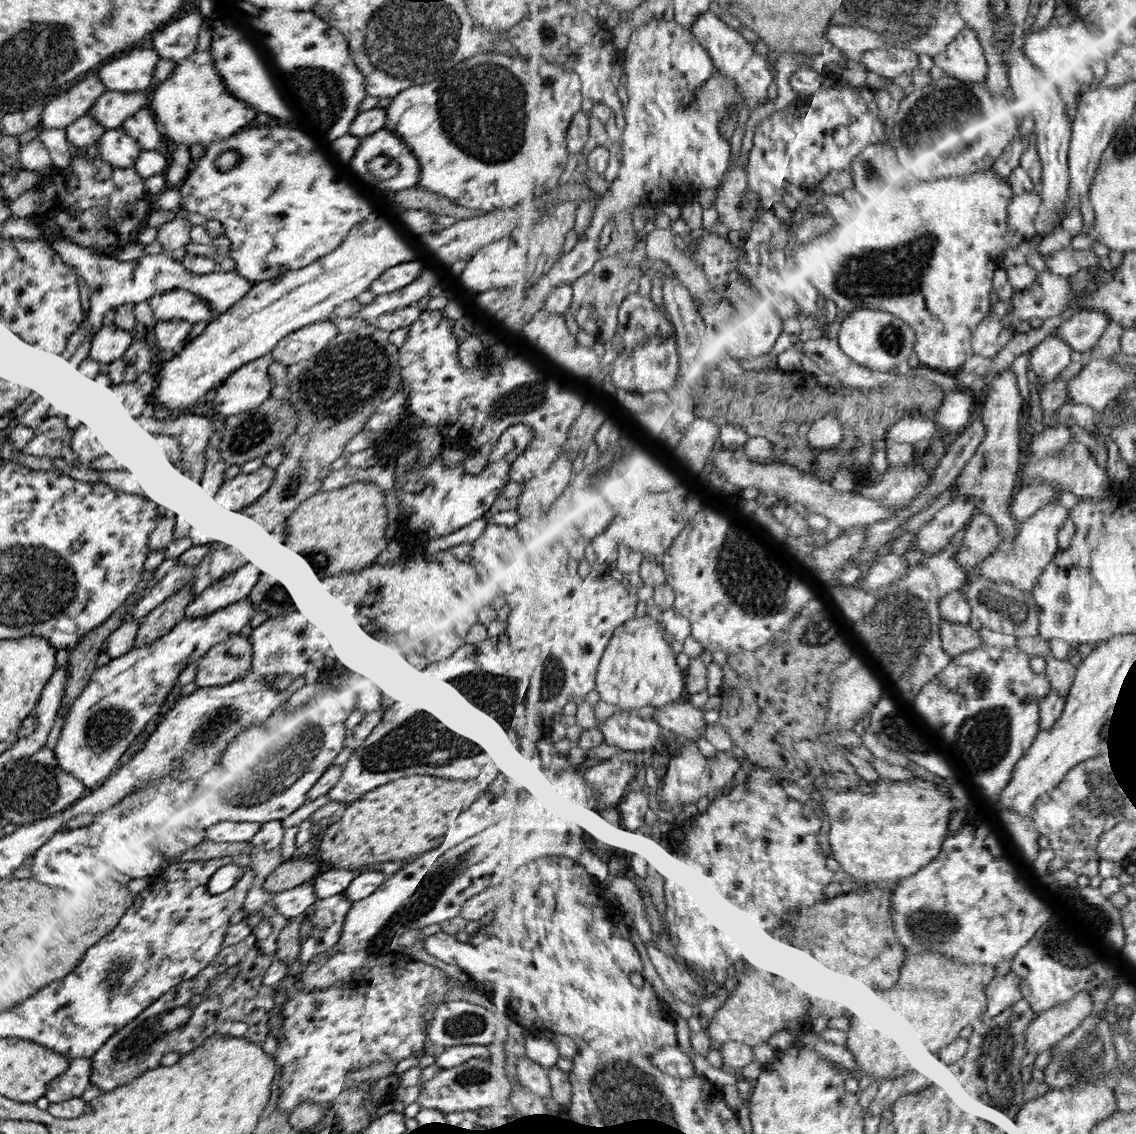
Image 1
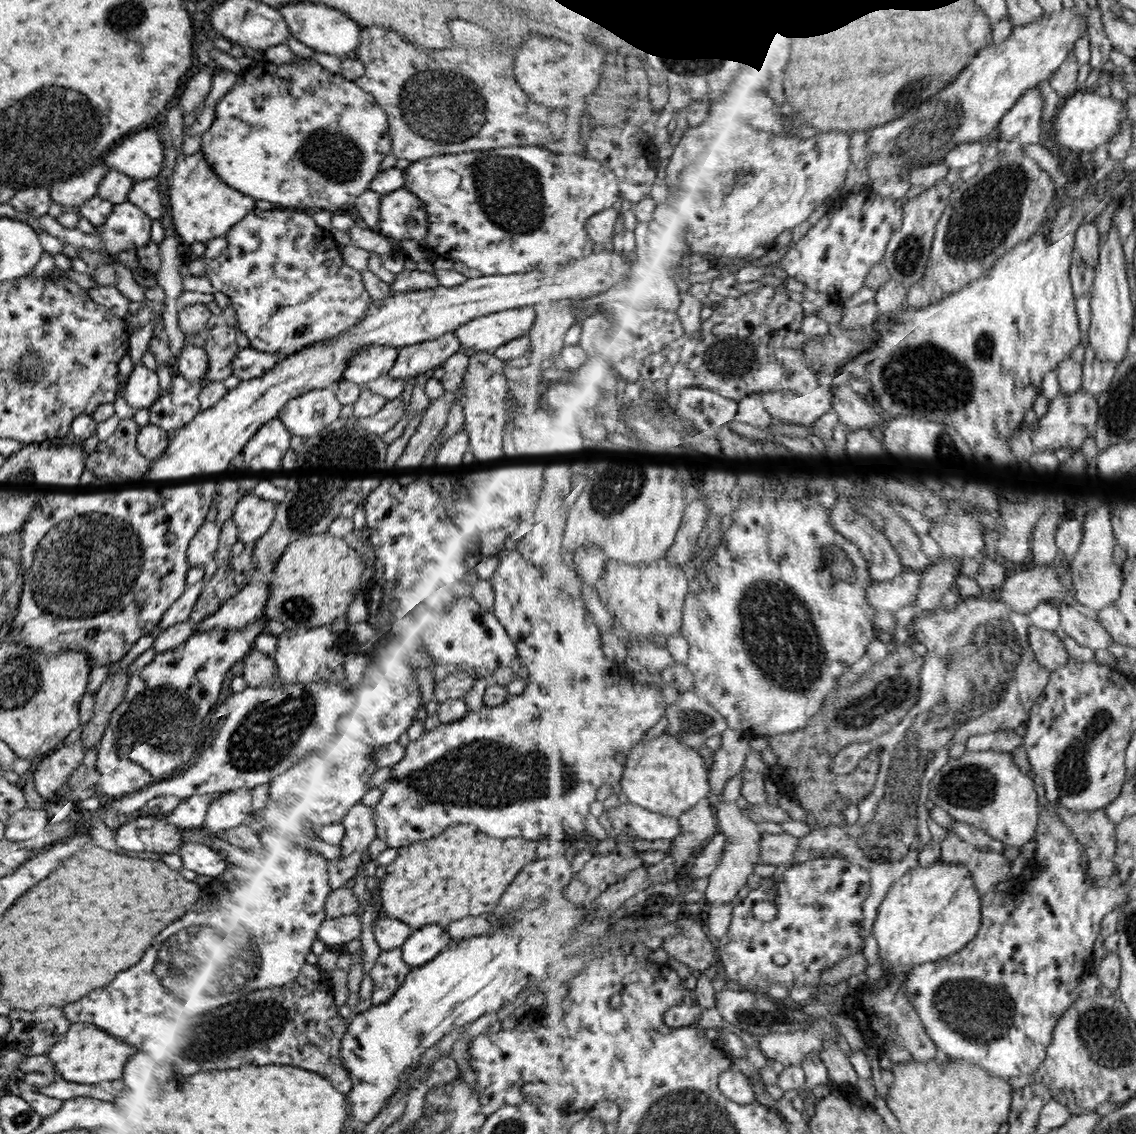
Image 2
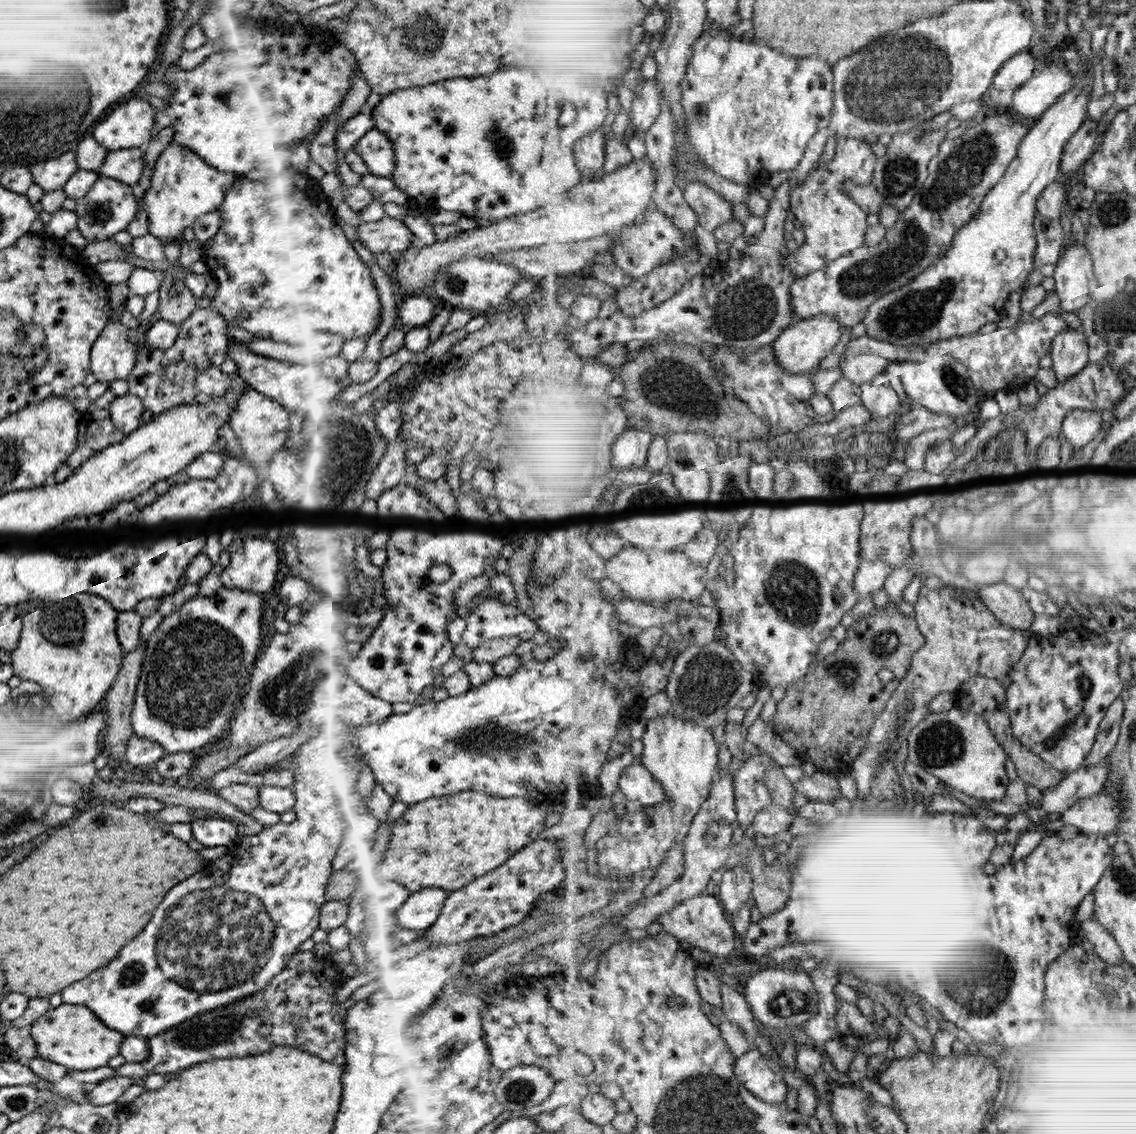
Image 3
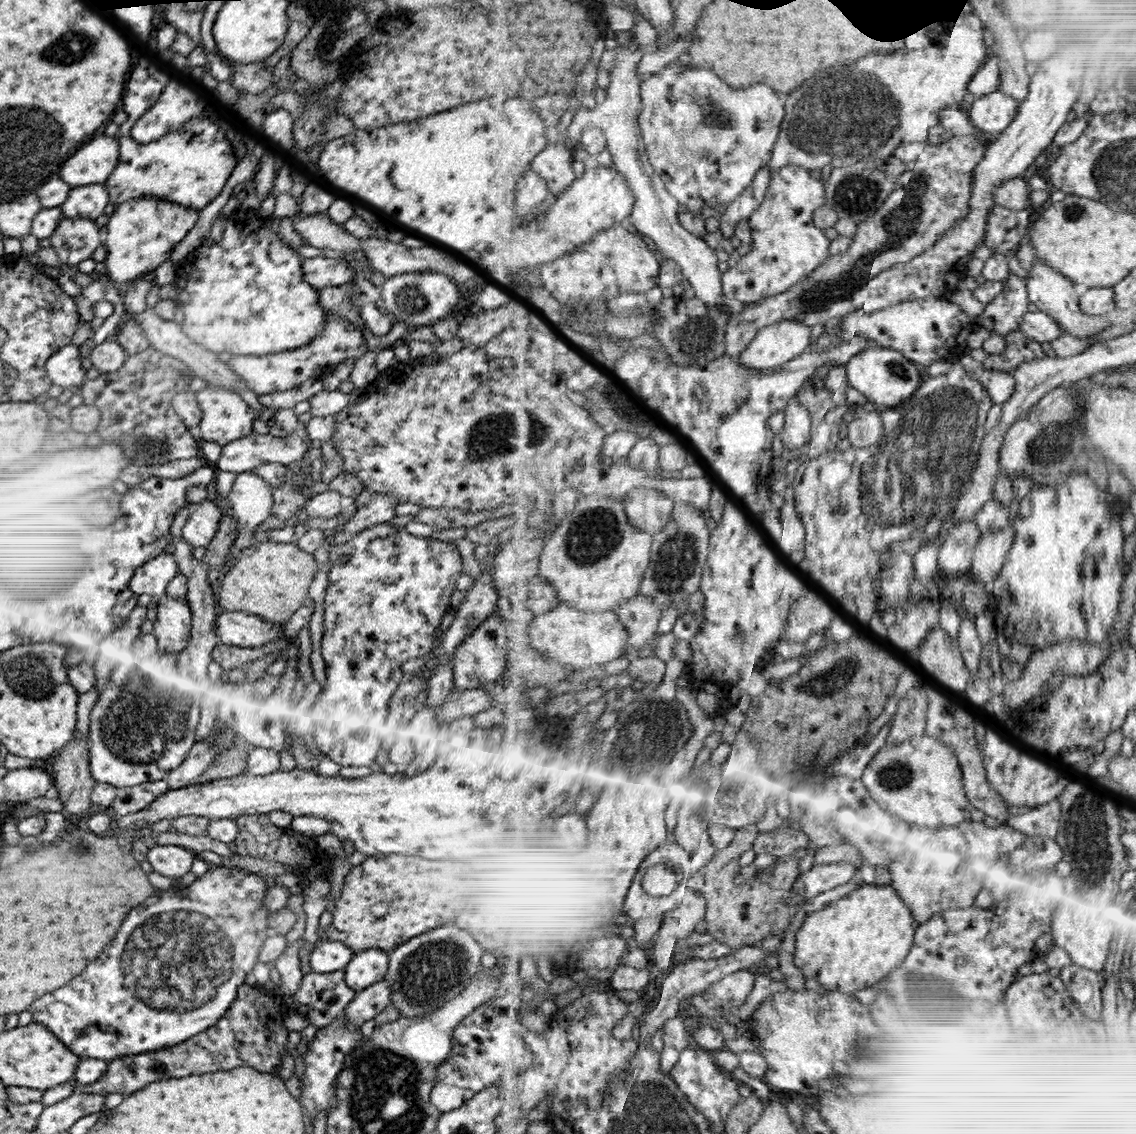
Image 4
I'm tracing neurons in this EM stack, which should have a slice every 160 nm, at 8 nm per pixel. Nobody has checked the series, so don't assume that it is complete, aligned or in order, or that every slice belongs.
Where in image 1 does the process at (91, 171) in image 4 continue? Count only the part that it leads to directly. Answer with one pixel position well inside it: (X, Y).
(131, 73)

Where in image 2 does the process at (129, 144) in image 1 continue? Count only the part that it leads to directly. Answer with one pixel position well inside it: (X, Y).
(127, 228)

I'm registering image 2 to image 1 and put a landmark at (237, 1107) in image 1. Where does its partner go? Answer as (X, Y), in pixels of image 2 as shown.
(320, 1133)

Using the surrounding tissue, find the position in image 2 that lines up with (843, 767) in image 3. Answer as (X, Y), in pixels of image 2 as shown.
(841, 802)

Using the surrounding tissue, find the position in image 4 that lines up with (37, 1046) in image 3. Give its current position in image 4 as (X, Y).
(9, 1064)

